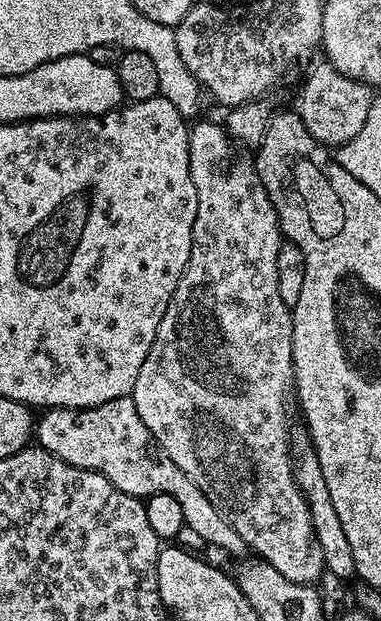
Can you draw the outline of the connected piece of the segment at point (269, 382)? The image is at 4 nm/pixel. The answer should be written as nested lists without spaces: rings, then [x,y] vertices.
[[[198,121],[190,127],[190,168],[192,169],[192,185],[196,185],[196,221],[192,225],[192,253],[188,257],[188,265],[176,285],[176,293],[172,293],[172,301],[168,301],[168,309],[164,309],[164,317],[160,321],[160,329],[156,329],[156,341],[152,341],[152,349],[148,349],[148,357],[144,357],[144,365],[140,365],[140,377],[136,377],[133,400],[136,413],[140,413],[140,421],[148,425],[152,437],[184,469],[196,485],[216,505],[216,509],[240,533],[247,548],[257,558],[263,559],[276,573],[284,573],[288,581],[297,583],[317,584],[317,579],[324,575],[320,545],[314,540],[312,517],[308,513],[308,505],[300,493],[294,480],[294,464],[290,462],[290,445],[292,442],[292,426],[286,416],[286,402],[292,399],[294,381],[294,362],[292,361],[292,309],[284,305],[280,297],[280,289],[276,285],[276,253],[280,253],[280,245],[284,242],[282,230],[278,227],[278,214],[264,189],[254,167],[254,160],[249,150],[243,149],[232,138],[221,122],[202,123]]]

